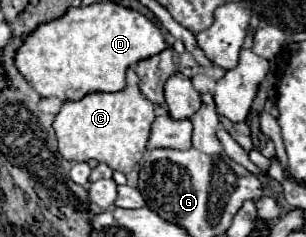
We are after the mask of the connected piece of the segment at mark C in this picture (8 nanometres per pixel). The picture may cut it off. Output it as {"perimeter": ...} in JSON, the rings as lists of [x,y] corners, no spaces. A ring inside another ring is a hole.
{"perimeter":[[[127,69],[127,87],[123,91],[119,91],[119,93],[89,93],[79,101],[65,101],[53,121],[53,129],[57,135],[57,143],[59,143],[59,153],[67,161],[95,159],[97,163],[107,163],[113,171],[121,171],[127,175],[143,157],[143,153],[147,149],[149,135],[151,135],[151,125],[155,121],[155,115],[153,115],[155,107],[151,101],[147,101],[139,93],[137,83],[139,83],[137,73],[133,69]]]}

